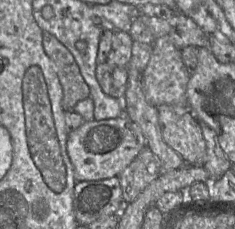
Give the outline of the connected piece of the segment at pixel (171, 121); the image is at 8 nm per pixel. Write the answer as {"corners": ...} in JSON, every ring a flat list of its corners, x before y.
{"corners":[[171,105,157,107,163,140,177,152,186,164,202,165,206,155,206,143,199,121,189,108]]}

